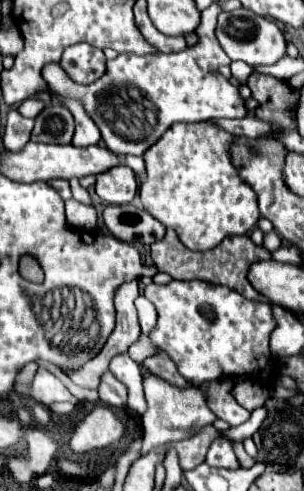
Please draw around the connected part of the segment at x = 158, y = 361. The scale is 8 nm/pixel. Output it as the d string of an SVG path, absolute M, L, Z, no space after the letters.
M157 351L155 355L147 357L143 361L143 365L153 373L153 375L159 375L161 379L167 379L169 383L175 383L177 387L187 387L189 383L175 371L175 365L171 363L171 359L167 357L167 353L163 351Z

